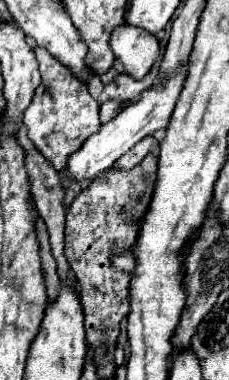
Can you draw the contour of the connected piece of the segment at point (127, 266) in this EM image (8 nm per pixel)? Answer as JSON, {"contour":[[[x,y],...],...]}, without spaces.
{"contour":[[[133,248],[125,250],[121,256],[113,256],[113,266],[121,268],[125,272],[133,272],[133,266],[135,266],[135,262],[133,262]]]}

